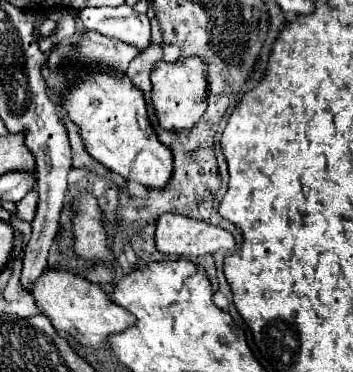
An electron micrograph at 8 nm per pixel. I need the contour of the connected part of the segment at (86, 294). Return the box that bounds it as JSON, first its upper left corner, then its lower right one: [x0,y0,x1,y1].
[31,268,135,350]

